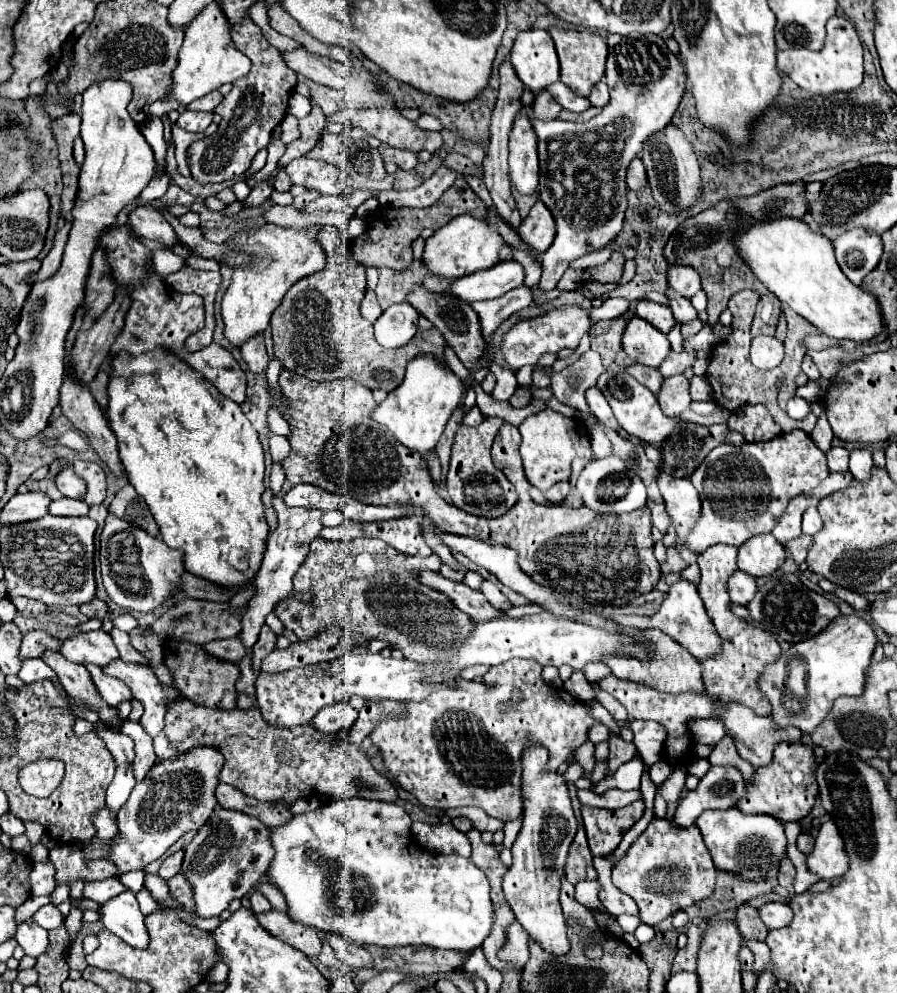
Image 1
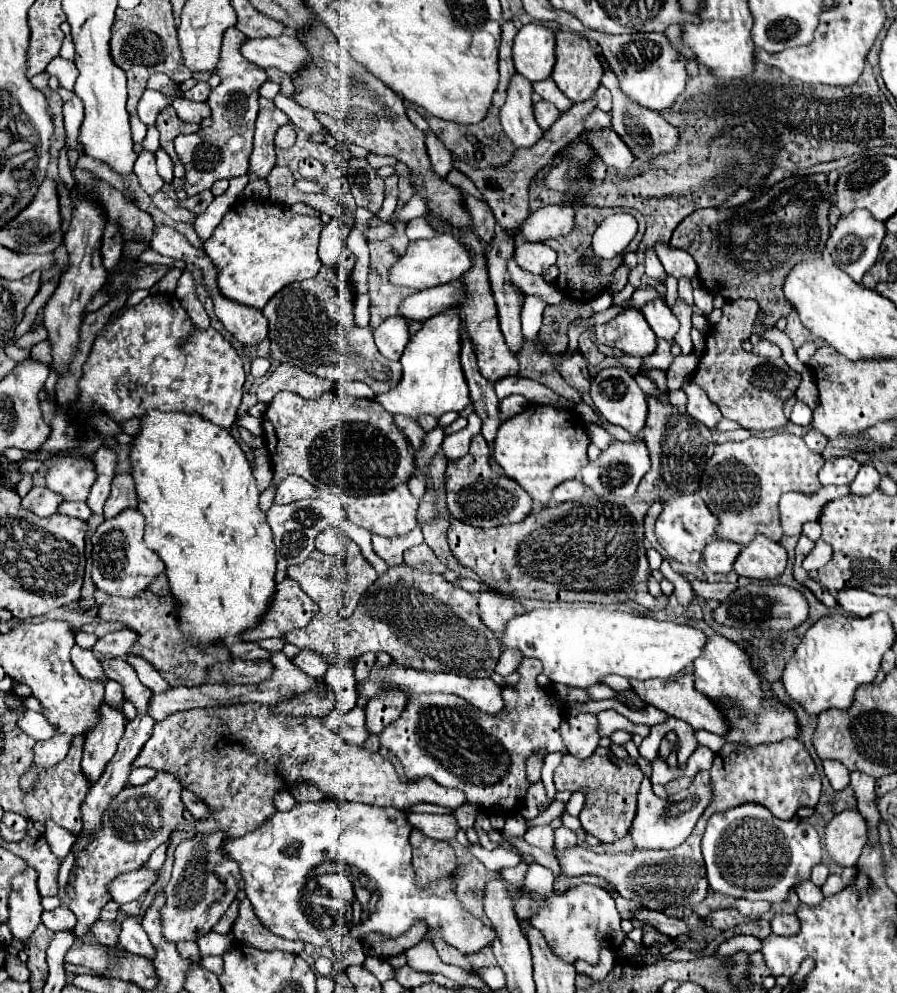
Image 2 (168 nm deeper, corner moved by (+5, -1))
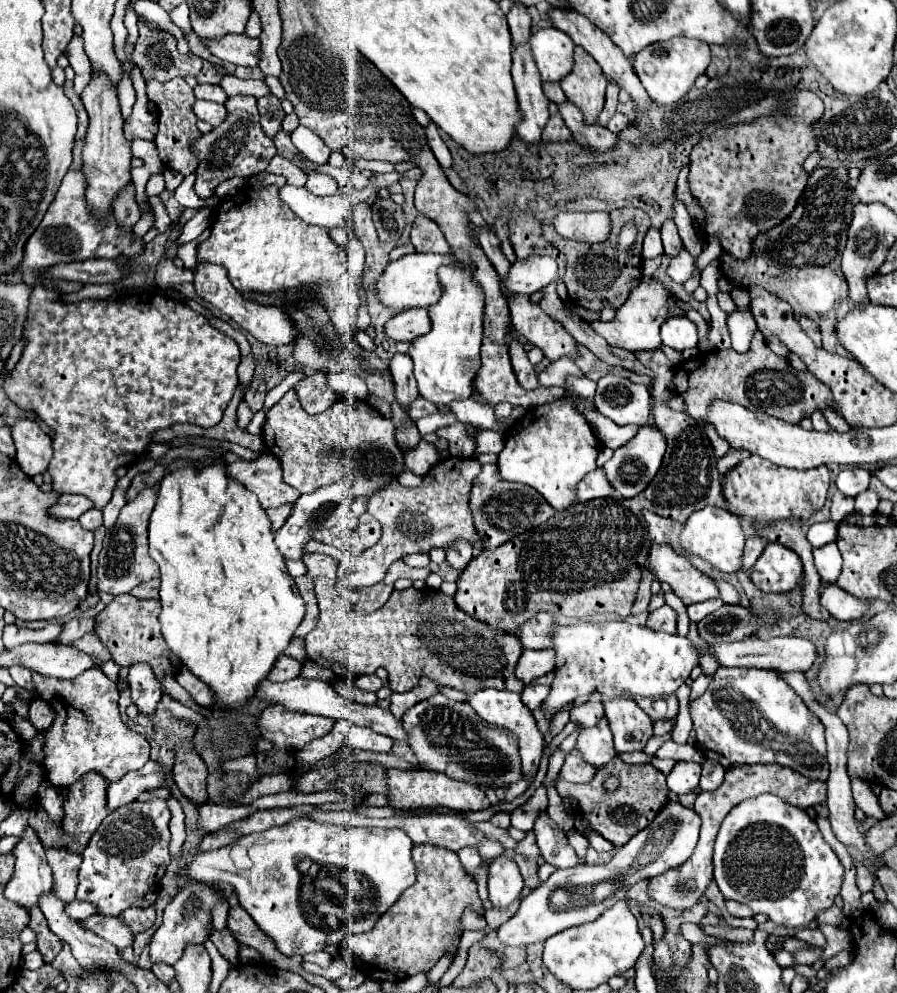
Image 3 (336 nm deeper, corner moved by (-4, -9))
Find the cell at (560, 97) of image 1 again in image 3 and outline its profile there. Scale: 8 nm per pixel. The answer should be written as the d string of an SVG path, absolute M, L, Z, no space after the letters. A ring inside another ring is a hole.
M545 82L545 84L543 84L543 92L545 92L545 96L547 96L551 102L555 102L555 104L567 100L565 94L563 94L563 90L561 90L561 86L559 86L559 82Z

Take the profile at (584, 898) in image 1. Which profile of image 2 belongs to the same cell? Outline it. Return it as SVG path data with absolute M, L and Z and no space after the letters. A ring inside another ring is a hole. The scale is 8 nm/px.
M532 862L528 864L526 878L522 882L522 890L530 892L530 898L538 902L538 914L530 918L530 924L538 928L554 954L562 956L566 962L586 960L590 964L598 962L598 950L600 948L616 948L624 940L624 932L620 928L620 914L616 910L616 904L612 896L592 884L578 884L574 888L568 888L566 892L556 892L553 888L555 877L551 870Z

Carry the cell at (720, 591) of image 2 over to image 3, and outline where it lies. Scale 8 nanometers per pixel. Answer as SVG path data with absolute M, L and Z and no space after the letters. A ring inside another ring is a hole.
M669 544L651 546L649 570L659 582L667 582L685 604L719 598L719 590L715 590L713 580L693 568L693 564L689 564L689 560Z

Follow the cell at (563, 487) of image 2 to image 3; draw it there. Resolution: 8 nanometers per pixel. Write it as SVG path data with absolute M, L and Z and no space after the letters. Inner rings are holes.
M597 468L593 472L589 472L577 488L579 494L579 502L587 502L593 498L603 498L603 496L611 496L613 494L613 486L609 484L603 468Z

